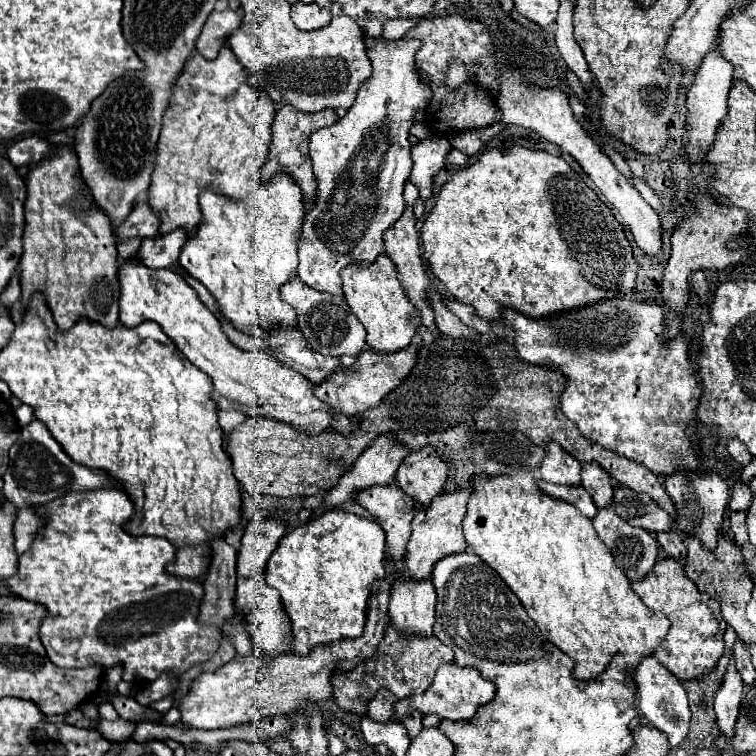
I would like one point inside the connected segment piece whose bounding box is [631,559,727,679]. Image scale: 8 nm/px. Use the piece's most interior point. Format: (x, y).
(692, 646)

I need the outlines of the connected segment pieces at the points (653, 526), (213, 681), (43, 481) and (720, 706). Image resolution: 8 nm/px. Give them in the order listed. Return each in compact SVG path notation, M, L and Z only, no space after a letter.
M615 487L611 507L613 511L617 511L617 515L621 515L621 519L631 523L633 527L641 527L651 533L671 531L675 523L673 515L669 515L663 507L659 507L651 499L651 495L637 493L629 487Z
M387 575L371 585L369 601L367 601L367 623L363 635L359 639L341 639L325 645L311 647L309 655L277 655L265 661L263 653L253 653L247 659L233 659L219 667L217 671L201 673L193 683L189 693L183 697L179 711L181 721L189 727L197 729L219 729L233 727L241 723L261 721L267 715L293 713L307 703L317 703L321 699L331 697L331 677L337 669L351 671L359 663L367 661L375 651L381 639L385 637L385 627L389 625L387 603L393 589L393 575Z
M31 421L21 427L17 443L9 449L9 467L3 475L5 499L17 509L27 505L45 505L67 493L85 493L95 489L121 489L121 483L113 479L103 469L91 469L87 465L75 463L63 447L53 439L49 429L41 421Z
M731 659L729 667L723 675L723 681L715 693L715 713L717 713L719 729L725 735L733 735L735 719L737 719L741 697L743 697L743 689L745 689L745 683L743 683L743 679L741 679L741 675L739 675L733 659Z

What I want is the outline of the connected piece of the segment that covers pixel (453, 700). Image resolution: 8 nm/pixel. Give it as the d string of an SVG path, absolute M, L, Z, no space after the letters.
M445 663L437 669L433 683L429 685L427 691L419 693L419 695L411 695L407 699L397 699L393 703L393 719L401 721L407 719L409 715L413 715L415 711L427 715L427 713L435 713L443 719L451 719L451 721L459 721L459 719L471 719L477 711L479 705L485 705L493 699L495 689L491 681L485 681L481 677L481 673L475 667L461 667L457 663Z

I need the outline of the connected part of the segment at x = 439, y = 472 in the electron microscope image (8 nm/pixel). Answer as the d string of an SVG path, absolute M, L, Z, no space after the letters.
M429 447L417 449L401 461L395 481L407 495L417 499L423 507L429 507L431 501L443 491L447 465L437 451Z

